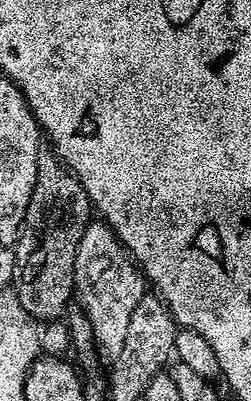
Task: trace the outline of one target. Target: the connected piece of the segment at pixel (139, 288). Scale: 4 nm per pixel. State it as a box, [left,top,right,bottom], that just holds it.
[74,219,148,359]

